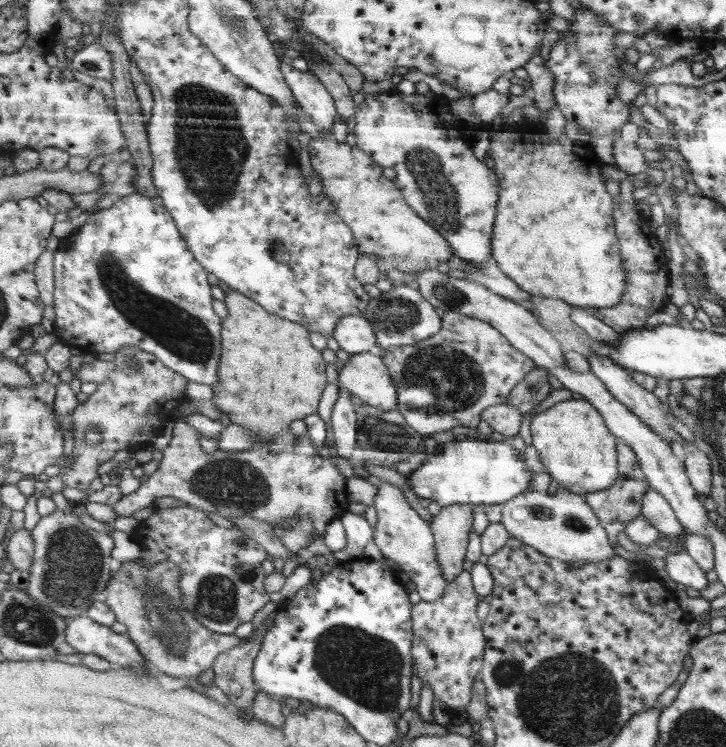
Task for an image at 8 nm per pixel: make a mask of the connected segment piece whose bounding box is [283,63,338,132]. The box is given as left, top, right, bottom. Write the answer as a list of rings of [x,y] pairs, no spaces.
[[[283,64],[283,76],[299,107],[307,114],[316,126],[330,130],[336,122],[335,100],[330,90],[311,72],[300,72],[296,64]]]

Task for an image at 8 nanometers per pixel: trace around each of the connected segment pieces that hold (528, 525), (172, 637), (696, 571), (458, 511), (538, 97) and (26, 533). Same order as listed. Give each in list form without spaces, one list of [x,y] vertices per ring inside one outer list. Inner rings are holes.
[[[542,470],[536,473],[531,486],[522,495],[502,503],[499,521],[511,538],[531,545],[537,552],[563,561],[597,564],[604,559],[616,556],[608,544],[606,532],[600,520],[586,500],[560,484],[552,488],[550,473]]]
[[[136,559],[124,561],[121,562],[118,575],[105,587],[108,596],[103,602],[112,608],[116,620],[126,626],[127,635],[136,644],[144,660],[150,661],[153,667],[166,674],[188,680],[211,670],[220,655],[239,647],[246,640],[235,634],[212,632],[212,629],[200,624],[183,607],[181,581],[180,566],[172,561],[162,561],[150,568],[146,563],[141,567]]]
[[[686,551],[669,555],[666,559],[665,572],[670,579],[681,585],[691,587],[697,591],[705,589],[709,582],[706,573],[699,565],[696,564],[695,559],[690,557]]]
[[[450,504],[433,516],[431,526],[443,576],[451,584],[464,572],[465,553],[473,530],[474,505]]]
[[[536,54],[524,67],[528,73],[534,93],[534,106],[540,111],[551,110],[555,106],[553,87],[555,86],[552,72],[539,54]]]
[[[28,528],[12,531],[6,540],[6,559],[20,571],[30,572],[34,565],[36,542]]]

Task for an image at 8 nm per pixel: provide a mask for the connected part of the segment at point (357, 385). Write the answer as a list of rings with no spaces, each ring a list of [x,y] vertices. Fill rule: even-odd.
[[[378,346],[372,347],[368,352],[352,354],[338,372],[337,384],[339,387],[344,387],[350,393],[358,396],[363,404],[384,410],[395,410],[399,403],[399,389],[392,382],[391,375],[387,371],[387,365],[384,364],[380,356]]]

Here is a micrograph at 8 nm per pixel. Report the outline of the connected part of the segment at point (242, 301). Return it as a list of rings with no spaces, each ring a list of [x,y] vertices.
[[[231,289],[224,298],[224,304],[228,307],[228,316],[224,318],[223,324],[223,352],[222,358],[219,360],[219,382],[216,386],[213,386],[212,402],[218,407],[218,409],[226,414],[231,419],[230,424],[240,425],[240,427],[246,427],[252,430],[252,434],[256,433],[262,441],[262,446],[273,442],[276,435],[283,434],[284,430],[288,431],[291,424],[296,420],[303,420],[305,416],[316,413],[318,410],[318,404],[320,404],[320,396],[322,396],[322,390],[324,390],[324,360],[320,356],[320,349],[316,347],[312,348],[311,343],[311,331],[304,328],[304,325],[297,323],[293,320],[284,319],[284,317],[275,316],[274,313],[267,312],[262,305],[257,304],[251,297],[244,296],[244,293],[238,292],[237,289]]]

